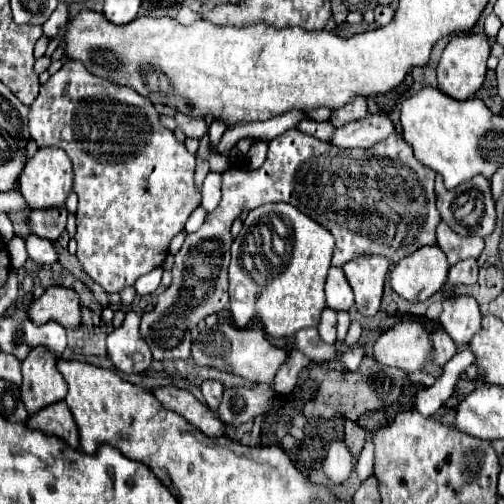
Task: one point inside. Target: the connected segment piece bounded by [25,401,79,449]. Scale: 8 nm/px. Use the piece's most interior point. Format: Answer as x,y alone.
56,420

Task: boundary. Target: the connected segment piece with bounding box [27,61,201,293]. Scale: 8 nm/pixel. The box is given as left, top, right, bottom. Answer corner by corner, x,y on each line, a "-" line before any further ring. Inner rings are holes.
67,61
55,75
51,75
51,79
45,85
41,85
41,91
39,91
37,99
29,107
29,123
27,123
27,127
29,127
31,139
35,139
35,143
39,147
43,147
43,145
45,147
47,145
57,145
73,161
73,169
75,169
73,191
79,197
79,207
77,207
77,213
75,213
77,215
77,235
75,235
75,241
77,241
77,259
83,265
83,269
87,271
87,275
95,283
99,283
107,293
117,293
123,287
131,287
141,275
145,275
151,269
159,267
165,261
167,253
169,253
171,239
179,231
183,231
189,215
201,205
201,191
195,185
195,155
189,153
185,149
185,145
177,141
177,137
175,137
173,131
169,131
167,127
163,127
163,123
159,119
159,113
155,111
153,103
149,99
145,99
143,95
137,95
131,87
119,87
119,85
113,85
111,81
107,81
107,79
99,79
99,77
91,75
85,69
83,63
79,63
79,61

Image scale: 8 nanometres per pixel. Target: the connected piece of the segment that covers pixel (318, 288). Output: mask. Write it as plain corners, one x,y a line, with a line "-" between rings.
271,203
261,205
249,211
243,221
241,233
235,237
231,247
231,315
237,327
247,327
255,317
261,319
265,333
271,337
291,337
303,327
315,327
319,315
325,307
325,277
331,267
333,253
333,235
325,231
319,223
303,215
297,207
289,203

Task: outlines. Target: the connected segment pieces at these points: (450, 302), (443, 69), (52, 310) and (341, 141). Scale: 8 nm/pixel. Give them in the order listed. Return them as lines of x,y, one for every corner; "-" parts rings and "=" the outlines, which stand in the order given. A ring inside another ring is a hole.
469,295
449,297
443,301
443,311
437,321
457,347
467,347
475,331
479,331
481,309
=
463,33
453,37
439,61
437,67
437,79
439,79
439,89
447,95
451,95
453,99
469,99
477,93
477,89
483,85
485,81
485,71
487,71
487,57
491,53
491,45
489,45
489,37
485,33
=
53,285
37,301
31,303
29,317
35,325
57,321
63,327
77,329
81,325
79,295
69,287
=
377,113
377,115
367,115
365,119
351,121
343,127
335,129
329,143
337,145
337,147
345,147
345,149
347,147
349,149
353,149
353,147
369,149
391,133
395,133
395,127
389,121
389,117
385,113

